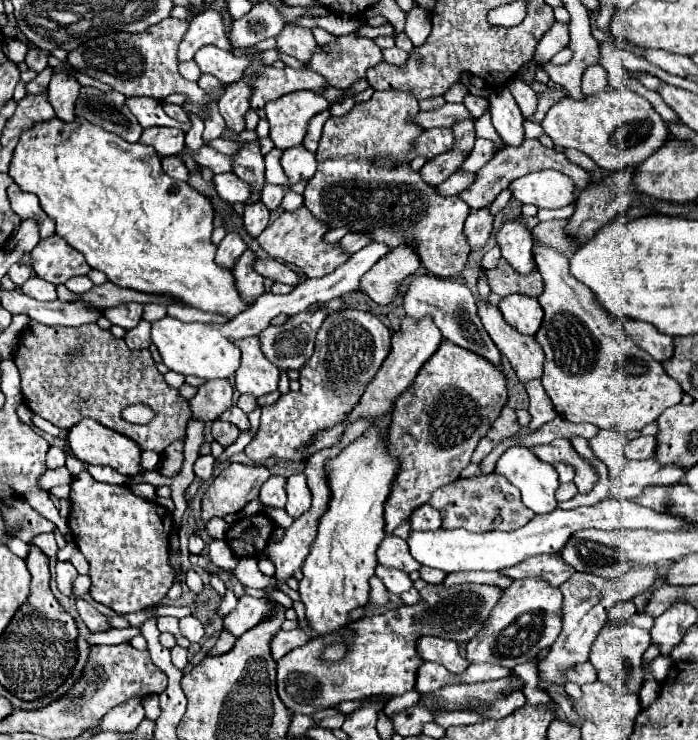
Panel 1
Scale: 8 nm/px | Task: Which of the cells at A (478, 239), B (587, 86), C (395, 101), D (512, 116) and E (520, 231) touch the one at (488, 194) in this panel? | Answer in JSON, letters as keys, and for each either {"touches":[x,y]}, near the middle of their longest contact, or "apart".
{"A":{"touches":[478,209]},"B":"apart","C":{"touches":[464,202]},"D":{"touches":[514,146]},"E":"apart"}

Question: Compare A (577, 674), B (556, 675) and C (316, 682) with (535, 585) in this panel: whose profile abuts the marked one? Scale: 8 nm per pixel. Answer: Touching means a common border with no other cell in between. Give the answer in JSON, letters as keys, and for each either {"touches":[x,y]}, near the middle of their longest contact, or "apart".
{"A":"apart","B":{"touches":[561,616]},"C":{"touches":[488,616]}}

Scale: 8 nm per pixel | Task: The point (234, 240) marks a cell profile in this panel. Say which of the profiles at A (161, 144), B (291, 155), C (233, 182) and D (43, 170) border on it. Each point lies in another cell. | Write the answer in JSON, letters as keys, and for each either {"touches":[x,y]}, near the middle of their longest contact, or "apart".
{"A":"apart","B":"apart","C":"apart","D":{"touches":[218,264]}}

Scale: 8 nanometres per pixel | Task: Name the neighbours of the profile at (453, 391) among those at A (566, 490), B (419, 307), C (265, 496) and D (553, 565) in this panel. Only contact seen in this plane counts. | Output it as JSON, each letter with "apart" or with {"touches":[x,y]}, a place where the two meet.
{"A":"apart","B":{"touches":[472,351]},"C":"apart","D":"apart"}

